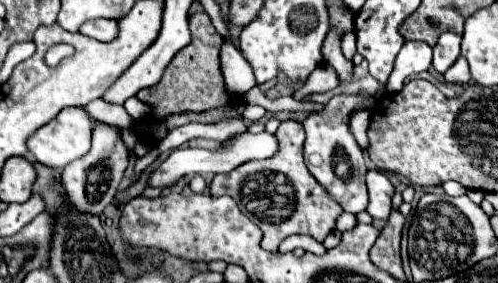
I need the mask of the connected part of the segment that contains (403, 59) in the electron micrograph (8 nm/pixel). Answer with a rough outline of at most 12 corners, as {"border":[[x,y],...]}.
{"border":[[406,42],[396,56],[386,90],[402,90],[410,74],[432,66],[432,48]]}

